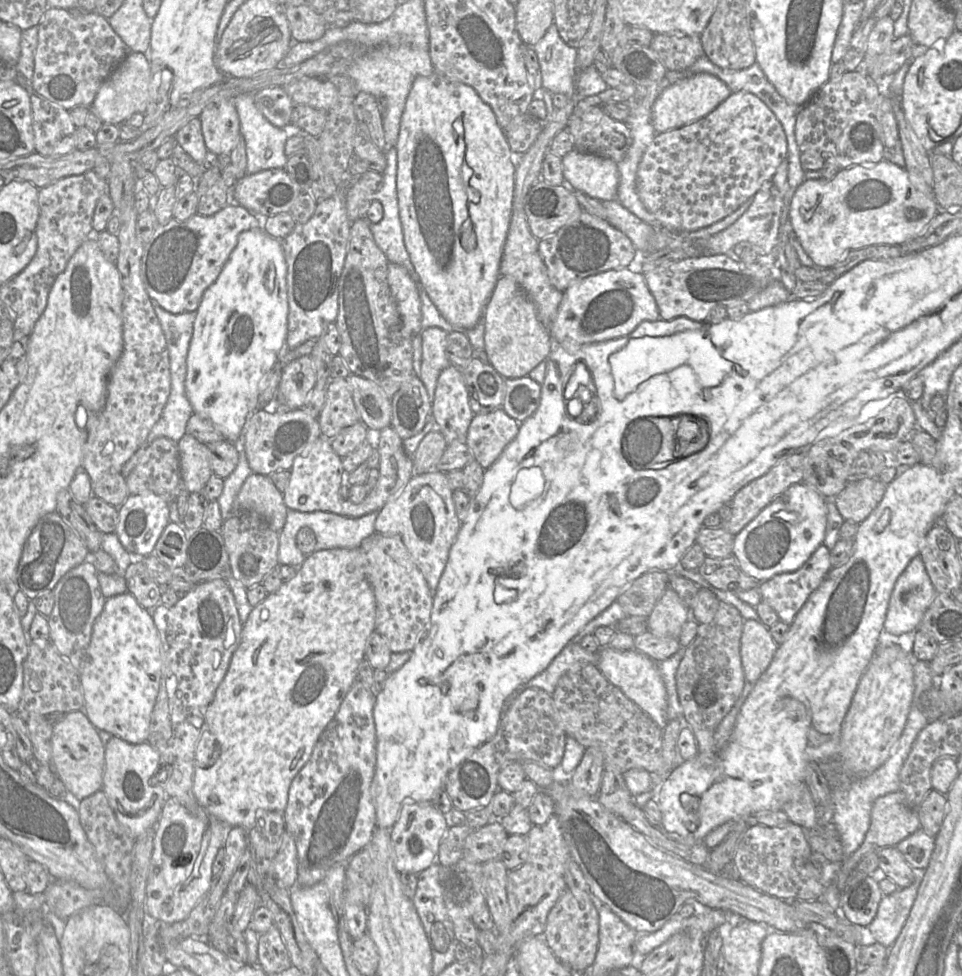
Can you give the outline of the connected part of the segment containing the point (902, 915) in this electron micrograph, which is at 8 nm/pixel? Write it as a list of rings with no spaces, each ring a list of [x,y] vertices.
[[[916,873],[914,882],[890,895],[883,896],[874,920],[867,927],[875,943],[890,948],[900,935],[908,917],[918,889],[922,873]]]

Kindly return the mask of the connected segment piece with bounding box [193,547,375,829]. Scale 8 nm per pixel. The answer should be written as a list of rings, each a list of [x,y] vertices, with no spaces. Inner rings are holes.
[[[361,547],[352,549],[333,548],[318,550],[306,557],[303,564],[290,580],[253,607],[243,624],[241,642],[233,653],[228,671],[215,691],[206,712],[196,756],[196,771],[193,793],[201,807],[211,816],[231,826],[251,829],[262,811],[283,812],[287,806],[288,792],[293,778],[309,760],[322,732],[336,714],[341,702],[357,679],[357,669],[364,656],[366,640],[374,629],[374,596],[366,577],[367,557]]]

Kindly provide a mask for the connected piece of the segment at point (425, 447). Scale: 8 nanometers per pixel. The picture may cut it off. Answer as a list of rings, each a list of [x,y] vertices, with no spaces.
[[[430,431],[413,454],[413,475],[436,471],[435,467],[448,444],[440,431]]]

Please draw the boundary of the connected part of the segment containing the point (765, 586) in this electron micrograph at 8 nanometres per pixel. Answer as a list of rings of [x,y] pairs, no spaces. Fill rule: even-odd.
[[[822,544],[798,570],[778,574],[761,582],[759,584],[761,599],[773,608],[780,621],[790,626],[809,596],[820,586],[831,569],[830,550]]]

